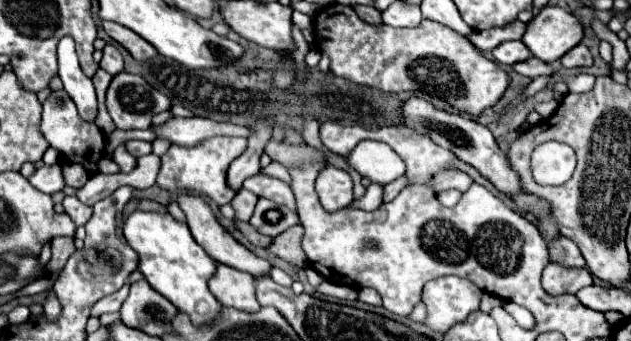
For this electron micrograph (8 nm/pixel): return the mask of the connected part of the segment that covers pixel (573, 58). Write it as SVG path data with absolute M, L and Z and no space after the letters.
M578 43L572 51L568 51L562 59L560 59L562 67L588 67L592 65L592 53L588 51L588 47L584 43Z

